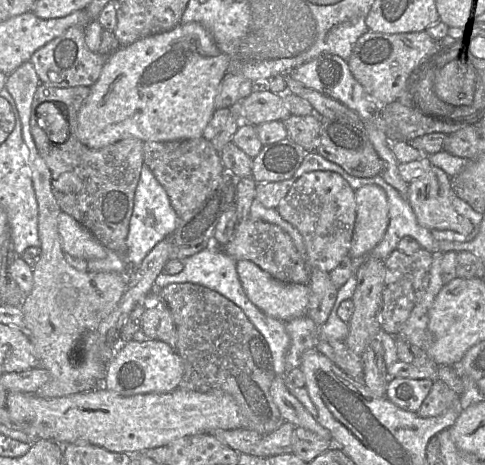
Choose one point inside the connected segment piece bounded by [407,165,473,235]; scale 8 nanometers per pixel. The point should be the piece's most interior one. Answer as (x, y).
(430, 196)

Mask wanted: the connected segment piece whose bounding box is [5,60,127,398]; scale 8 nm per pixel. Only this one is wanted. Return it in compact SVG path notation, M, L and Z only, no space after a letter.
M29 60L8 75L5 87L15 100L22 121L24 151L38 203L38 235L41 242L41 254L33 268L33 289L25 296L21 309L25 331L33 345L39 365L47 369L50 374L49 380L35 394L42 398L56 398L87 392L104 384L108 364L105 364L100 358L98 326L115 310L125 291L127 275L116 272L81 272L65 260L61 236L58 231L58 216L62 210L52 192L51 171L40 155L30 130L32 102L40 83L39 76Z

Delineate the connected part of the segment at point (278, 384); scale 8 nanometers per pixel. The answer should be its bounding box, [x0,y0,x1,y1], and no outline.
[270,375,332,439]

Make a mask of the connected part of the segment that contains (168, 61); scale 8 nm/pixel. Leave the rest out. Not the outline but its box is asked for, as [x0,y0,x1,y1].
[76,23,228,149]

